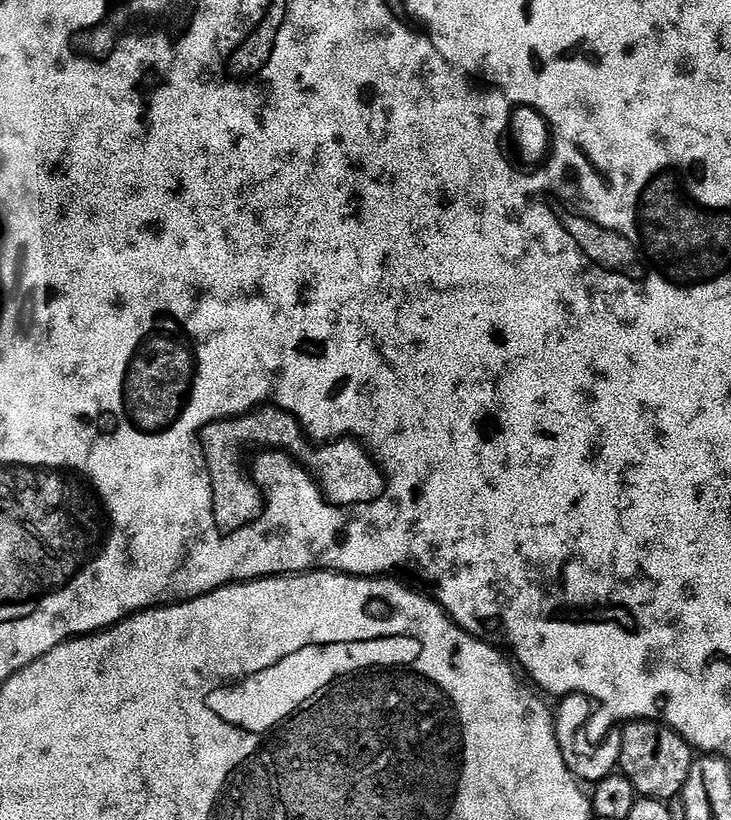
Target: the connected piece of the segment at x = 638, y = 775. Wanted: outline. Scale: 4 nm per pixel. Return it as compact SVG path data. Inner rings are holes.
M643 718L629 719L627 724L630 731L640 733L637 736L628 736L625 740L621 739L619 741L618 768L623 775L627 776L633 789L641 797L659 797L664 794L660 792L670 791L676 783L679 785L689 775L694 763L694 752L676 731L663 722L657 723L656 720Z

